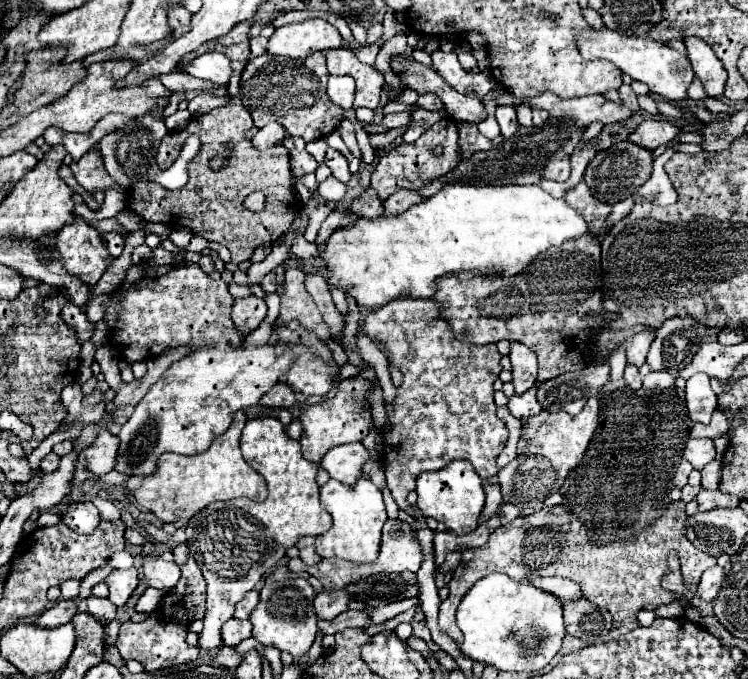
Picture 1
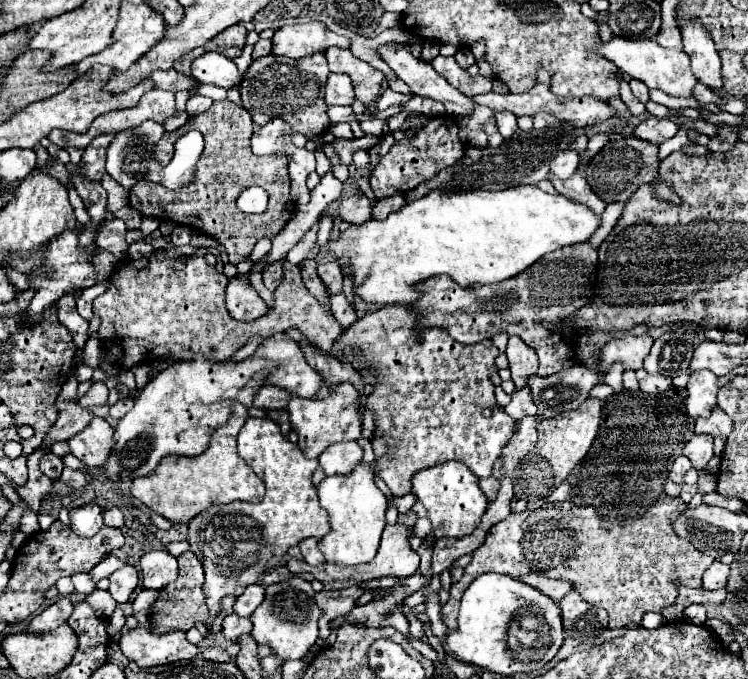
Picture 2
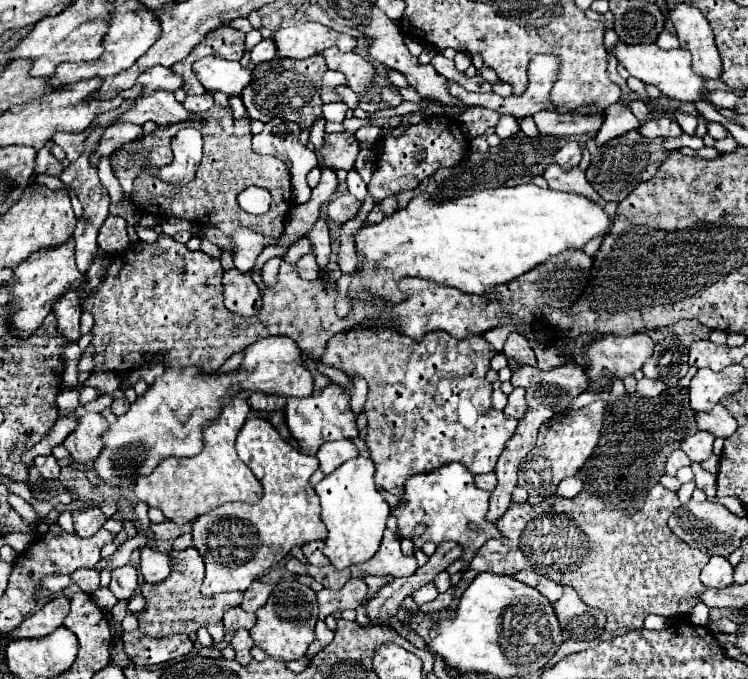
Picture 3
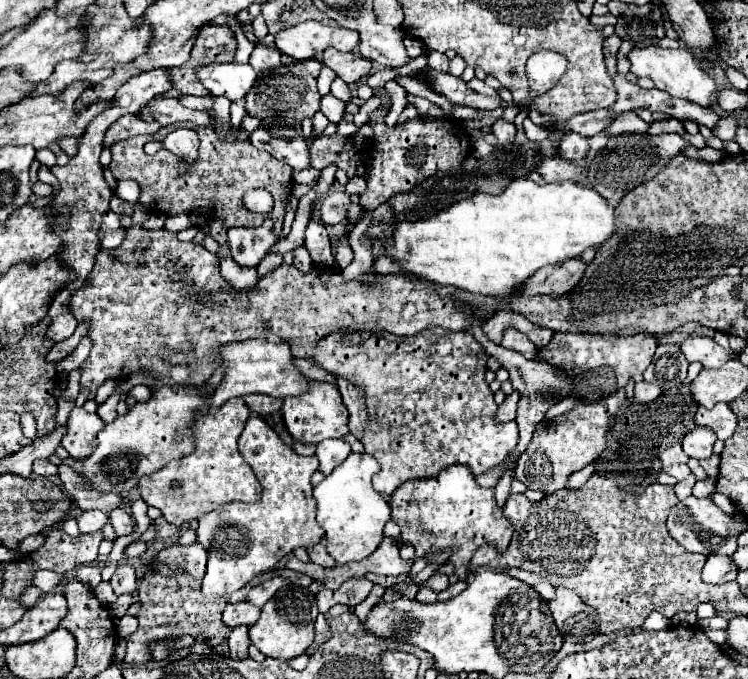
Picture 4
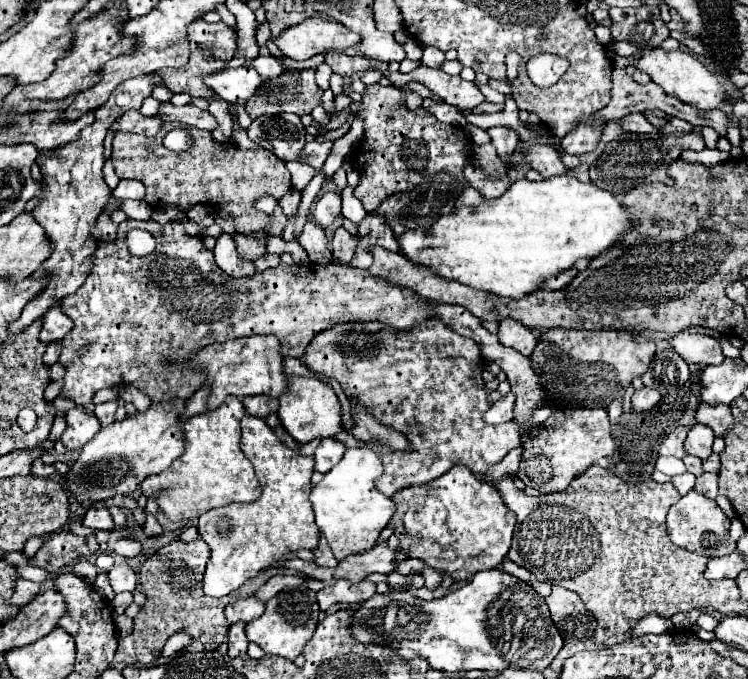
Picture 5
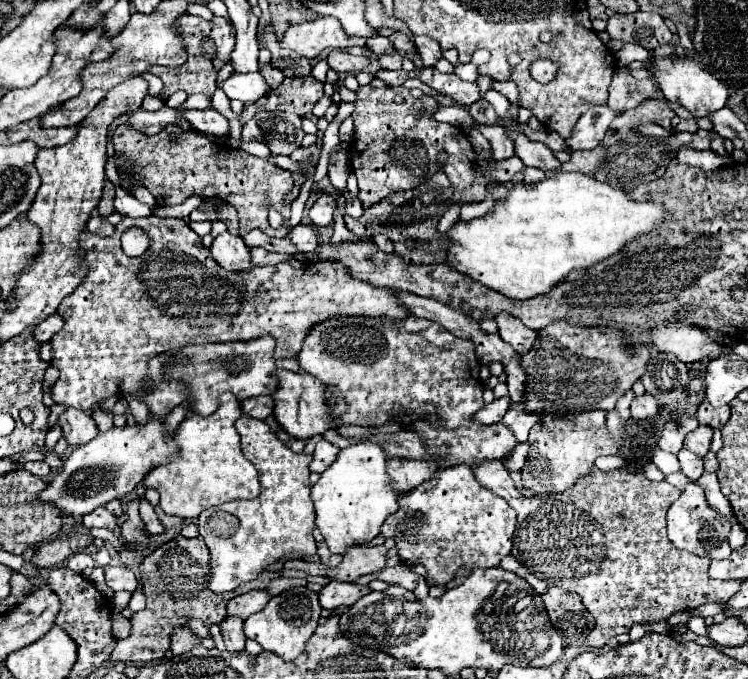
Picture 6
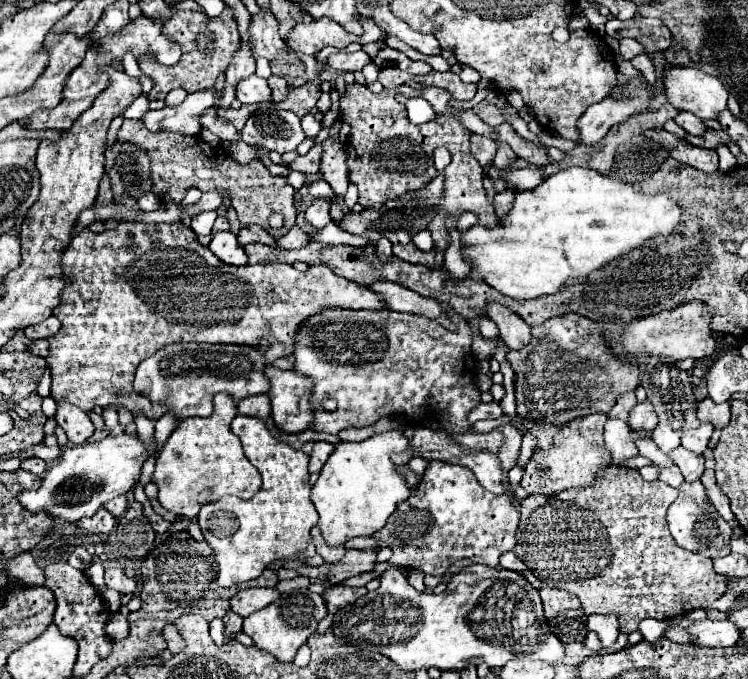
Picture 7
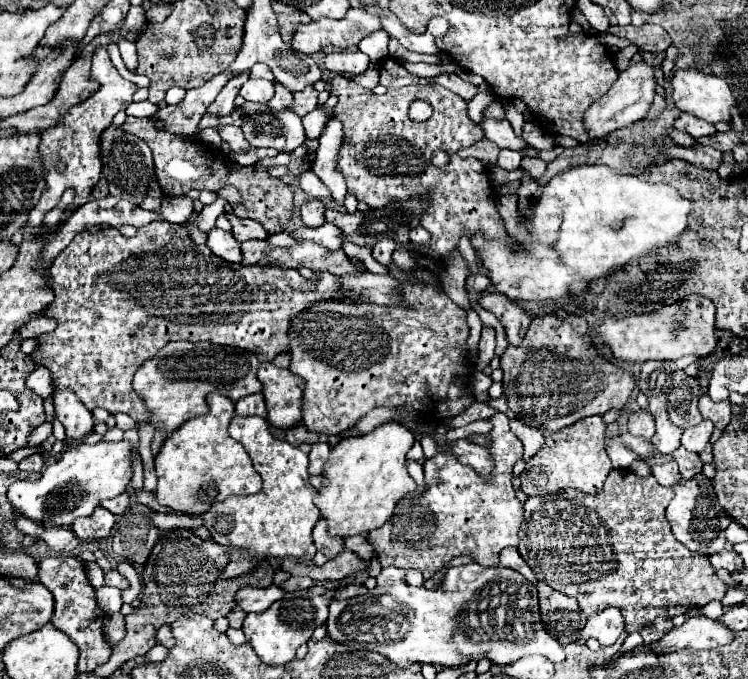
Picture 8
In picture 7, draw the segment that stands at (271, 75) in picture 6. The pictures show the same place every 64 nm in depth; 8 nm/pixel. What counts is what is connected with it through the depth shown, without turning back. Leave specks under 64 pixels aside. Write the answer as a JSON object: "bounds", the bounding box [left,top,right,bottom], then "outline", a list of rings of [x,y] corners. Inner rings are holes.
{"bounds":[268,74,288,102],"outline":[[[272,74],[272,76],[268,78],[268,86],[272,88],[272,100],[276,100],[276,102],[284,100],[284,96],[286,96],[286,86],[288,86],[284,78]]]}

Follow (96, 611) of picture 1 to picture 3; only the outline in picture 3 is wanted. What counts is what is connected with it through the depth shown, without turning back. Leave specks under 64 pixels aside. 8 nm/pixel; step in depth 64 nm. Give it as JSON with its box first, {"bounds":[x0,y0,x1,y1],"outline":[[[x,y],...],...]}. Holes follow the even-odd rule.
{"bounds":[90,588,118,612],"outline":[[[98,588],[90,598],[92,598],[92,602],[94,602],[102,612],[110,612],[112,606],[118,602],[108,588]]]}

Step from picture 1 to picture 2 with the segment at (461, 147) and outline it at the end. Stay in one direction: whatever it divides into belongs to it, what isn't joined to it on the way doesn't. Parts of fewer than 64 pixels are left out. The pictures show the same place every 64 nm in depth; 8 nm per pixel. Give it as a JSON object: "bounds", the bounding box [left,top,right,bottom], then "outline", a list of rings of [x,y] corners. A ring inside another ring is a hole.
{"bounds":[458,106,494,148],"outline":[[[478,106],[472,116],[458,120],[460,128],[460,140],[464,146],[474,146],[474,148],[488,148],[488,136],[484,134],[482,126],[494,116],[494,112],[486,106]]]}

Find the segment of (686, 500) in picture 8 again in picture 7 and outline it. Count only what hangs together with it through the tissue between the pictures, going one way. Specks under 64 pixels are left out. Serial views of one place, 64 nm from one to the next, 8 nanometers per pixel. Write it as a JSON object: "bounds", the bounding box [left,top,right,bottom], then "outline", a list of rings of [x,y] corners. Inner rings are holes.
{"bounds":[666,480,732,558],"outline":[[[696,480],[696,482],[684,482],[680,486],[680,496],[668,508],[668,518],[666,520],[668,520],[670,534],[672,534],[674,542],[678,546],[682,546],[684,550],[704,554],[706,558],[718,558],[718,556],[728,554],[728,546],[730,546],[728,542],[730,542],[732,528],[716,512],[716,508],[708,502],[708,498],[704,494],[704,486],[702,486],[700,480]]]}

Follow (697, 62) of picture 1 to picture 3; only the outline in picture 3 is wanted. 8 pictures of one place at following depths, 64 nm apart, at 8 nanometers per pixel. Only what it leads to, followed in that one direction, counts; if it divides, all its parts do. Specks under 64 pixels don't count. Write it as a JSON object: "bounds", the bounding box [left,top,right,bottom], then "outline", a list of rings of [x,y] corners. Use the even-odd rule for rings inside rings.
{"bounds":[670,2,722,80],"outline":[[[686,2],[676,4],[670,12],[670,18],[678,32],[680,46],[692,54],[694,72],[704,80],[718,78],[722,62],[706,18]]]}

